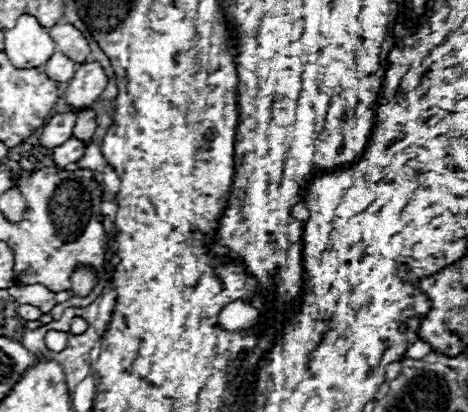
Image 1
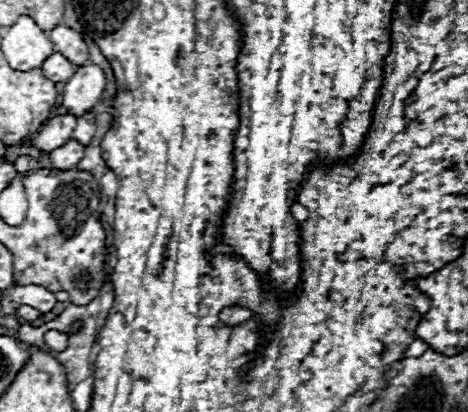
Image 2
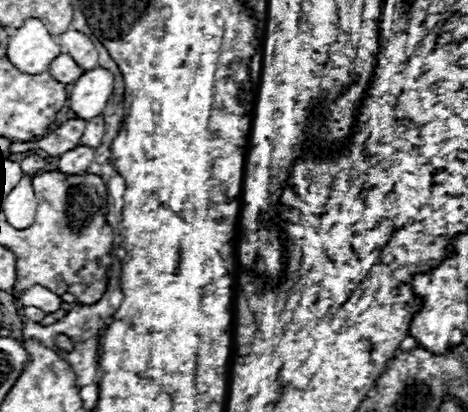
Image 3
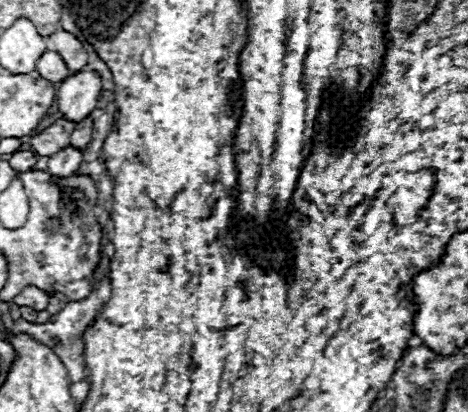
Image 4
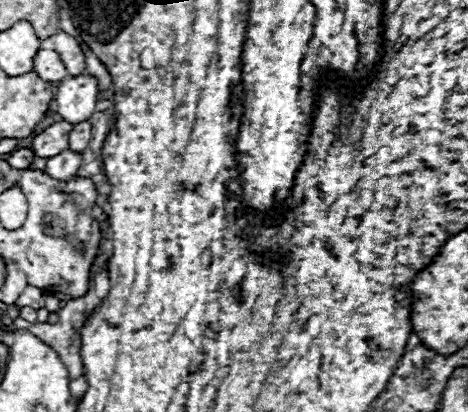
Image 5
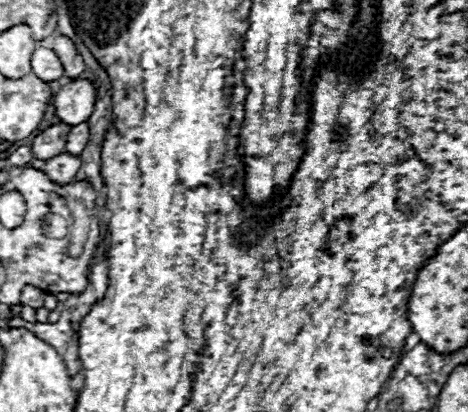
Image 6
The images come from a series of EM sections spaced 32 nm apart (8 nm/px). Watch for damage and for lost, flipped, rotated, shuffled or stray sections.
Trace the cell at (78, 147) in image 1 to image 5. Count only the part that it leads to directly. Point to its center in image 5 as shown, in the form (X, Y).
(65, 166)

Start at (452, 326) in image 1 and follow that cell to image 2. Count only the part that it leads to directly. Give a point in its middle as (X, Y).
(448, 328)

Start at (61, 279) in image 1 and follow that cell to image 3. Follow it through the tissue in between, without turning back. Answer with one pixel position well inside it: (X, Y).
(67, 249)

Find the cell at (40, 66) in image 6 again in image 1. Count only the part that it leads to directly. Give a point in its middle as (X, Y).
(60, 69)

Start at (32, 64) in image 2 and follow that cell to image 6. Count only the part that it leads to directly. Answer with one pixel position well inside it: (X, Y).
(12, 52)

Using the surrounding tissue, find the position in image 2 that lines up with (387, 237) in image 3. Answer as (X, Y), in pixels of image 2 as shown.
(390, 238)

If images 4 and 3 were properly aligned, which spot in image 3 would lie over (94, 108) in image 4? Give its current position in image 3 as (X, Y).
(104, 109)

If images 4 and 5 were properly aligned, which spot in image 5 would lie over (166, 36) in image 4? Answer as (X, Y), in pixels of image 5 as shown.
(166, 36)

